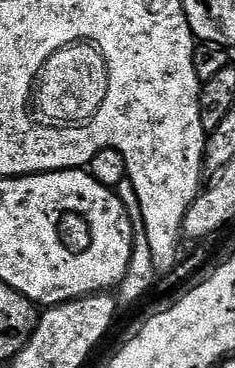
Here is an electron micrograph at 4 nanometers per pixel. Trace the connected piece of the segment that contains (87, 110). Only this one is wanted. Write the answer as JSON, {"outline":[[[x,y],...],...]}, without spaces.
{"outline":[[[80,40],[74,46],[68,46],[68,42],[64,42],[42,59],[42,65],[30,78],[25,101],[27,119],[44,130],[84,128],[88,120],[96,120],[100,104],[104,104],[104,99],[109,97],[110,85],[109,57],[100,52],[100,43]]]}

